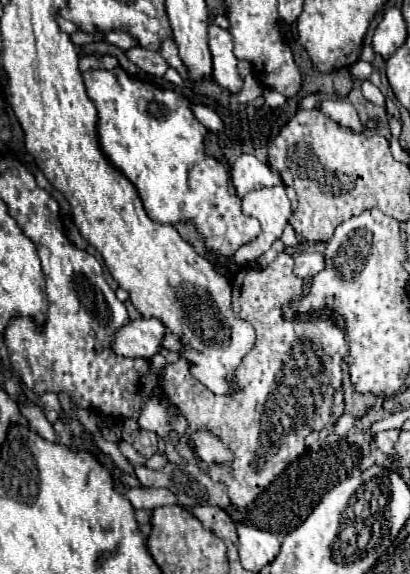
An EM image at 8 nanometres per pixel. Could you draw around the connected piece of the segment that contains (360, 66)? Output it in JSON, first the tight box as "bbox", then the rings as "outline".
{"bbox":[349,60,373,80],"outline":[[[358,60],[355,64],[350,66],[349,70],[353,76],[361,80],[368,80],[373,71],[373,66],[368,62]]]}

